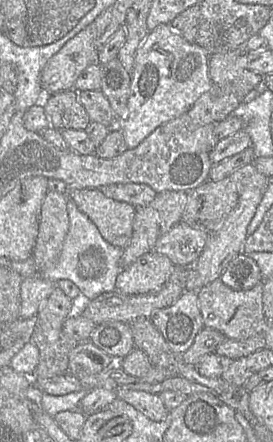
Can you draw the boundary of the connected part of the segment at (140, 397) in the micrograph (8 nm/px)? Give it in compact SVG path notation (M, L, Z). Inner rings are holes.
M126 387L117 388L116 394L117 398L132 405L152 421L164 421L170 415L170 411L164 406L158 394L128 389Z

